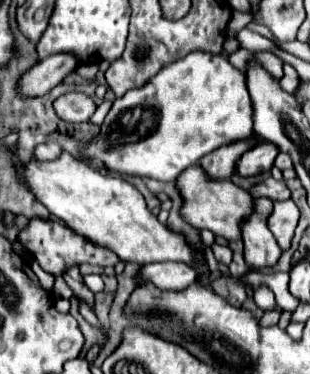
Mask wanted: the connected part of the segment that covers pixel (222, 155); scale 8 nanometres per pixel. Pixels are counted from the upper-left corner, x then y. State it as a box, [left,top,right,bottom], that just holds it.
[200,139,254,179]

